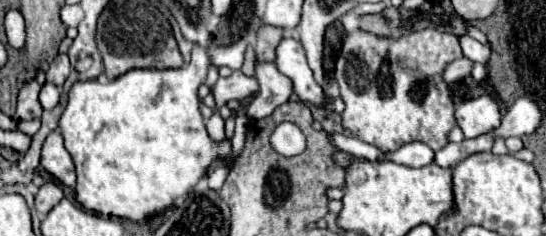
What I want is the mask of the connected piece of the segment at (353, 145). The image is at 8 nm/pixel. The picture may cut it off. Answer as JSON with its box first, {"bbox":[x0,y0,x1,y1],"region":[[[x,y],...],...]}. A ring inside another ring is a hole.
{"bbox":[329,134,381,160],"region":[[[329,134],[331,138],[331,144],[337,148],[337,150],[343,150],[343,152],[351,152],[355,156],[363,156],[367,160],[373,160],[373,158],[381,158],[381,150],[367,144],[367,142],[361,142],[359,138],[355,136],[347,136],[347,134]]]}

